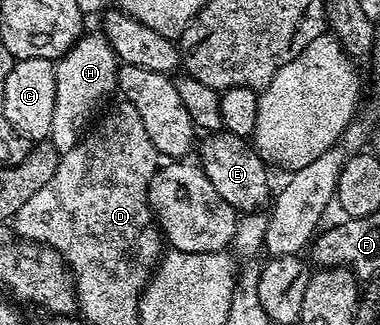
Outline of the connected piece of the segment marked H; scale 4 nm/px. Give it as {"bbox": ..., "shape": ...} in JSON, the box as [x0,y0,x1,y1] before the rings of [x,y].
{"bbox":[48,31,119,154],"shape":[[[97,31],[90,36],[89,33],[82,34],[68,54],[56,61],[55,67],[55,114],[51,117],[48,143],[64,154],[70,152],[90,131],[91,125],[106,107],[104,104],[108,102],[109,95],[117,92],[119,61],[115,50],[109,45],[109,39]]]}

